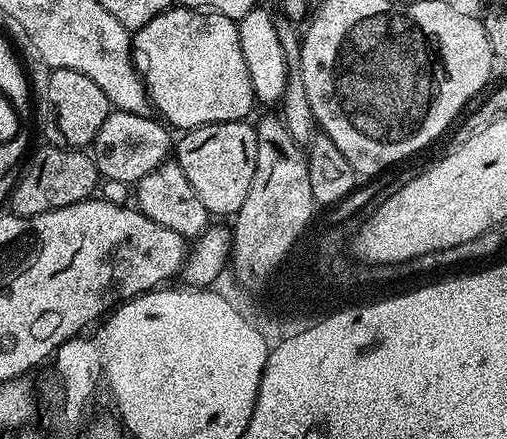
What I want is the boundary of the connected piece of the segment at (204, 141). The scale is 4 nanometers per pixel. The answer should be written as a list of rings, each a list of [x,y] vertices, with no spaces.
[[[226,121],[195,127],[193,131],[183,132],[174,147],[175,162],[180,164],[182,173],[186,173],[186,181],[198,193],[198,201],[206,205],[209,216],[235,216],[242,209],[242,201],[246,201],[246,193],[250,193],[250,181],[254,181],[254,161],[256,160],[256,128],[248,121]]]

